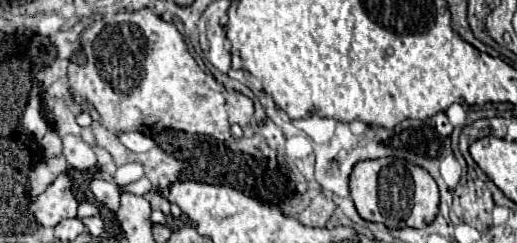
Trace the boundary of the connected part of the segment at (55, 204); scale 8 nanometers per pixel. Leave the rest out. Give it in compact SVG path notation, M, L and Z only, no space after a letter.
M61 172L39 198L31 200L29 210L37 224L55 226L65 218L75 218L77 206L79 202L71 192L71 176L69 172Z

